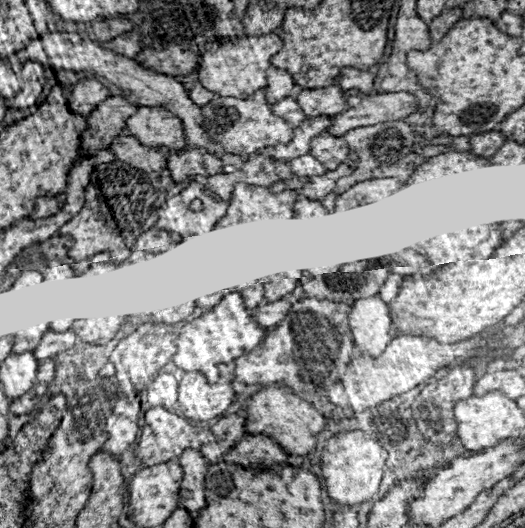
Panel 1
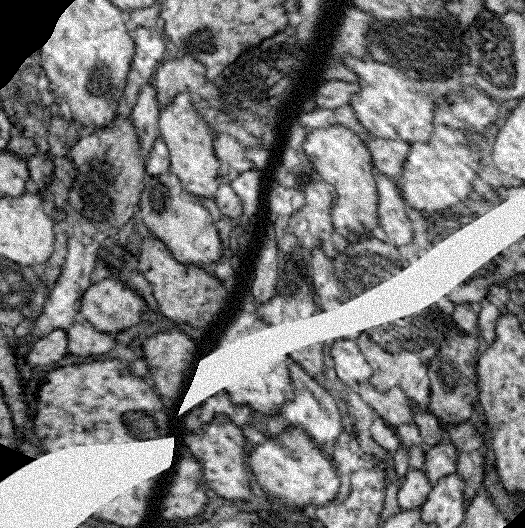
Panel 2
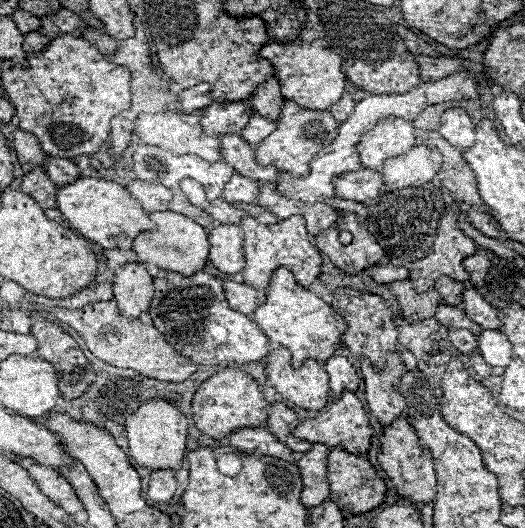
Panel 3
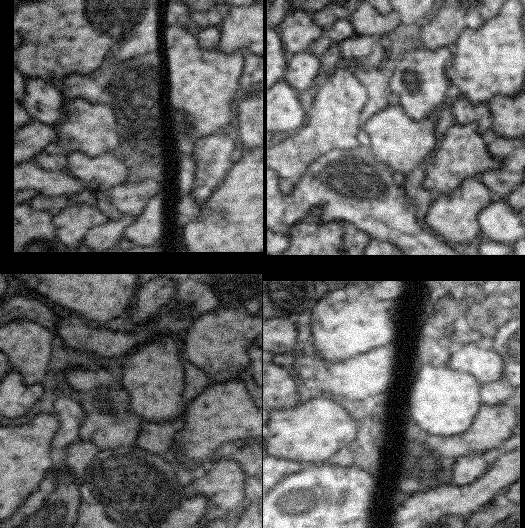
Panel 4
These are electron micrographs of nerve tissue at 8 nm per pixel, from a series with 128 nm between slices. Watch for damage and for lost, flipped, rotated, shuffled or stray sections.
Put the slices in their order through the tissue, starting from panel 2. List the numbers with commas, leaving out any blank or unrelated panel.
2, 4, 3, 1

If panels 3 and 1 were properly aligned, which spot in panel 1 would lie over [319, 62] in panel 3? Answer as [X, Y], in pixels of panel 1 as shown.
[224, 54]

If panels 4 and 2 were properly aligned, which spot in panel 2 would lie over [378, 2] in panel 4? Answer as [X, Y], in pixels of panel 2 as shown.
[383, 382]

